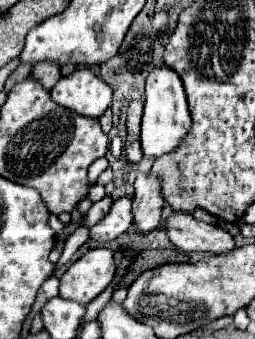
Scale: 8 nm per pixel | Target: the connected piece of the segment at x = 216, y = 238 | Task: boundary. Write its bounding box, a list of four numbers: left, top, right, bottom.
[167,212,237,254]

